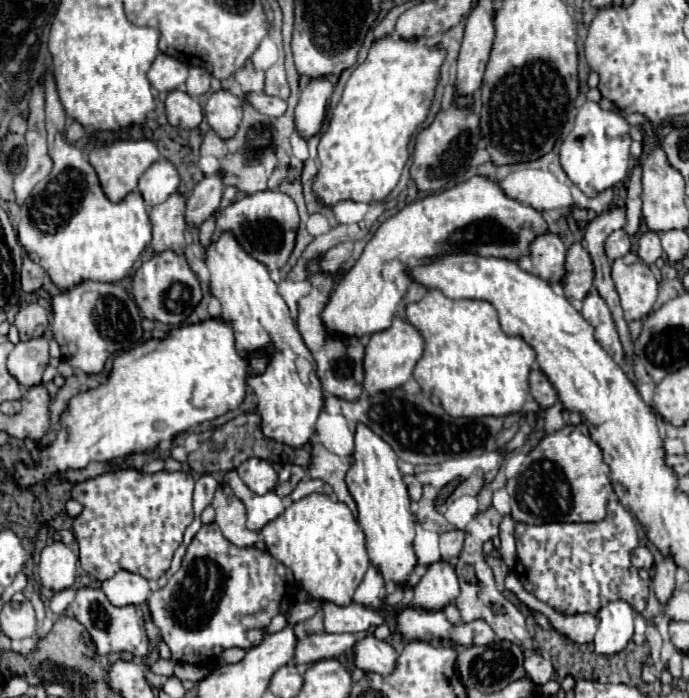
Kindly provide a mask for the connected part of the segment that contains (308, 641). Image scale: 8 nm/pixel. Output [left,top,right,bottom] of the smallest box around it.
[296,625,376,663]

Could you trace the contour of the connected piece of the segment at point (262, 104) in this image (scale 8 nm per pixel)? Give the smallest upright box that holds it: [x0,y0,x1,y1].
[244,93,286,117]

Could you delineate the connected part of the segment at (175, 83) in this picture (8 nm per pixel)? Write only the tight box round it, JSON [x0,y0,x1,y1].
[148,53,188,91]

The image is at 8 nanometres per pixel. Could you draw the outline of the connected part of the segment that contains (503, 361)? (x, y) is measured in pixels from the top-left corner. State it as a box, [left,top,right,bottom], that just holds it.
[404,289,534,417]

